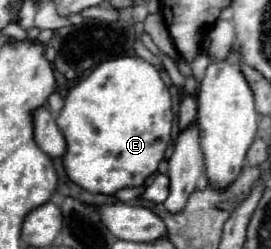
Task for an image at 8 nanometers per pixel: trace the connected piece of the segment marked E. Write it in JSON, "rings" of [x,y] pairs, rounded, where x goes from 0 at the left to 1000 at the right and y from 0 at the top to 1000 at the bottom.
{"rings":[[[458,225],[387,241],[255,353],[214,482],[177,434],[140,434],[125,554],[185,635],[236,627],[236,675],[266,731],[354,779],[428,779],[472,747],[524,747],[583,683],[638,486],[635,386],[583,281],[509,225]]]}

